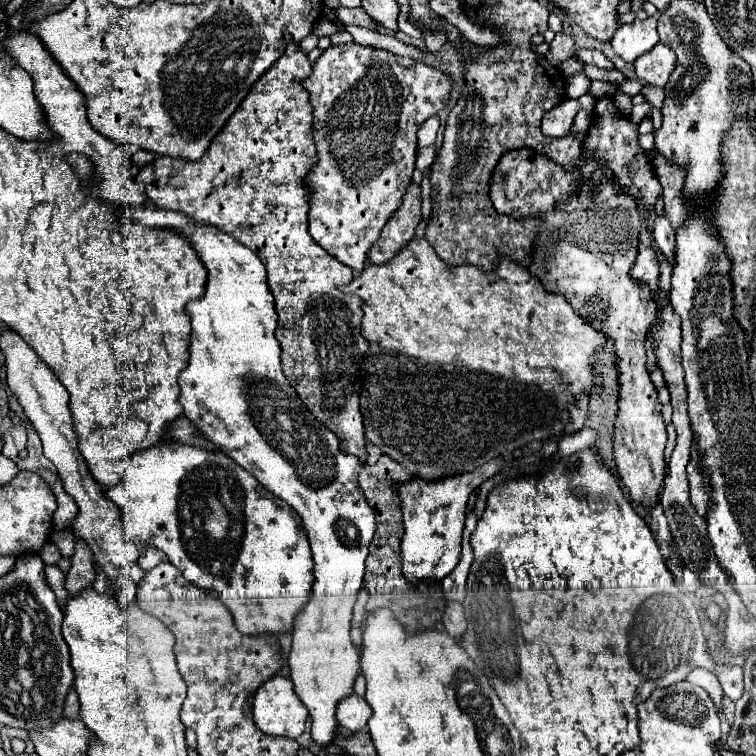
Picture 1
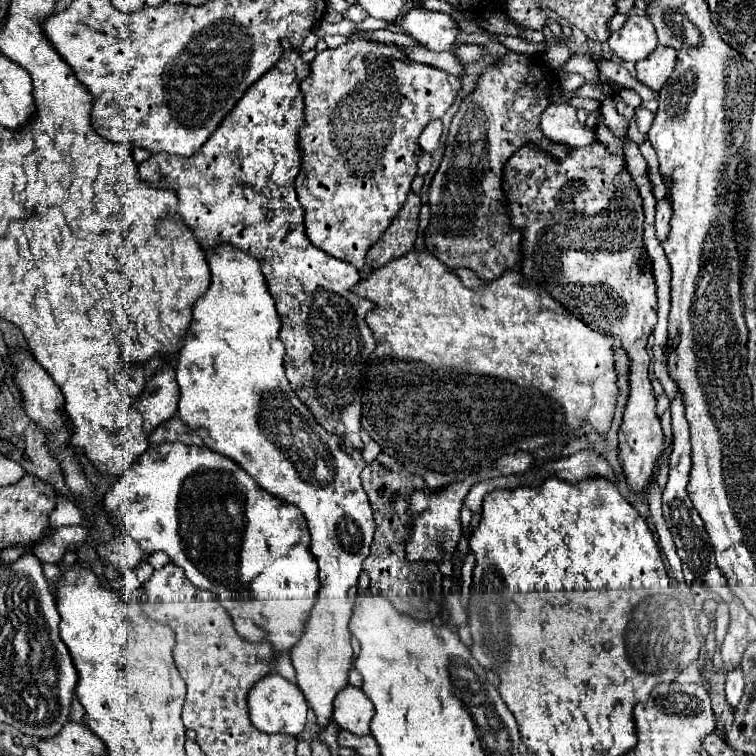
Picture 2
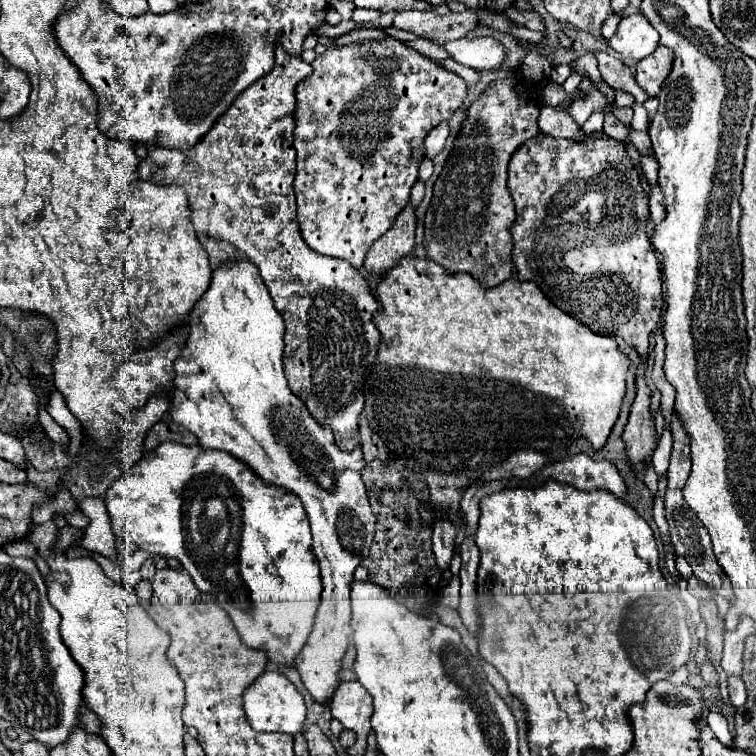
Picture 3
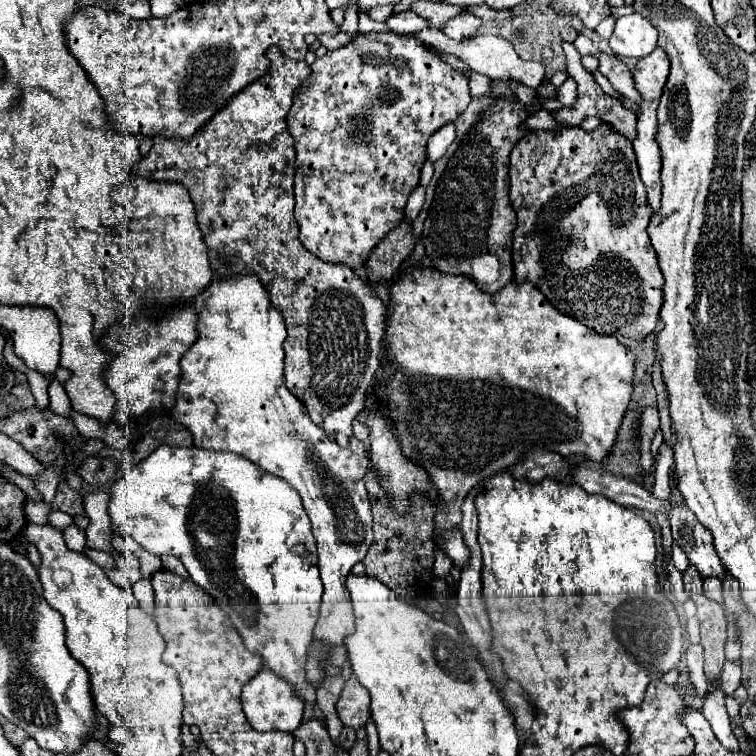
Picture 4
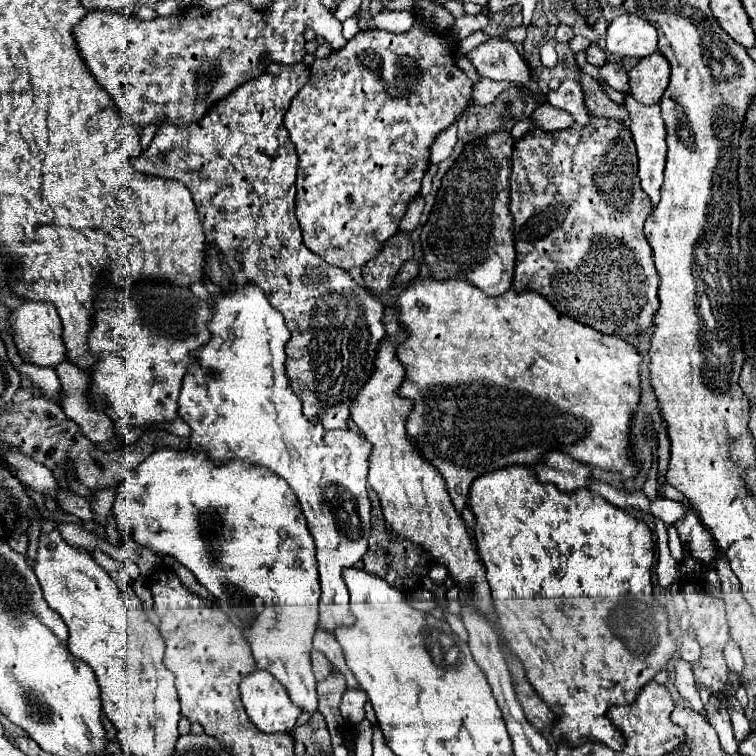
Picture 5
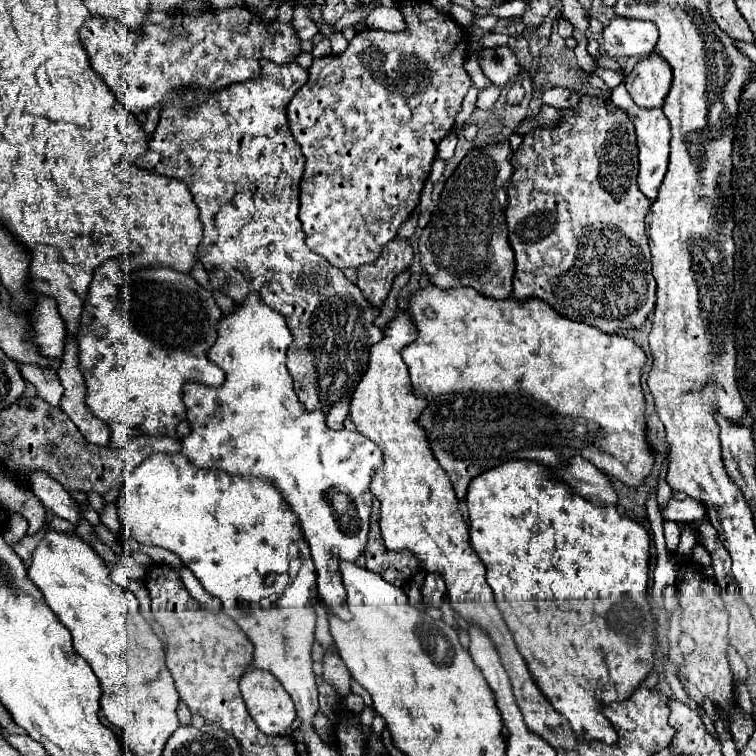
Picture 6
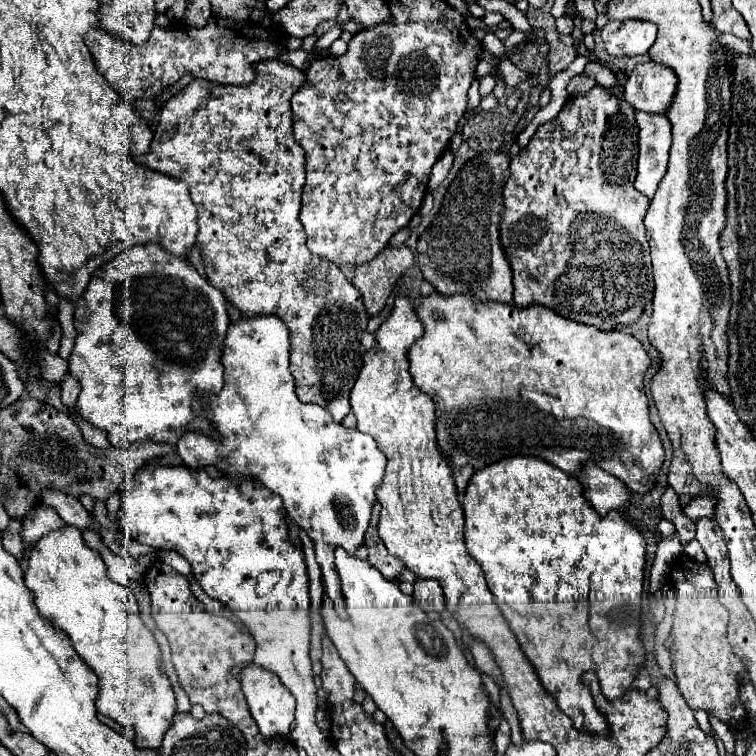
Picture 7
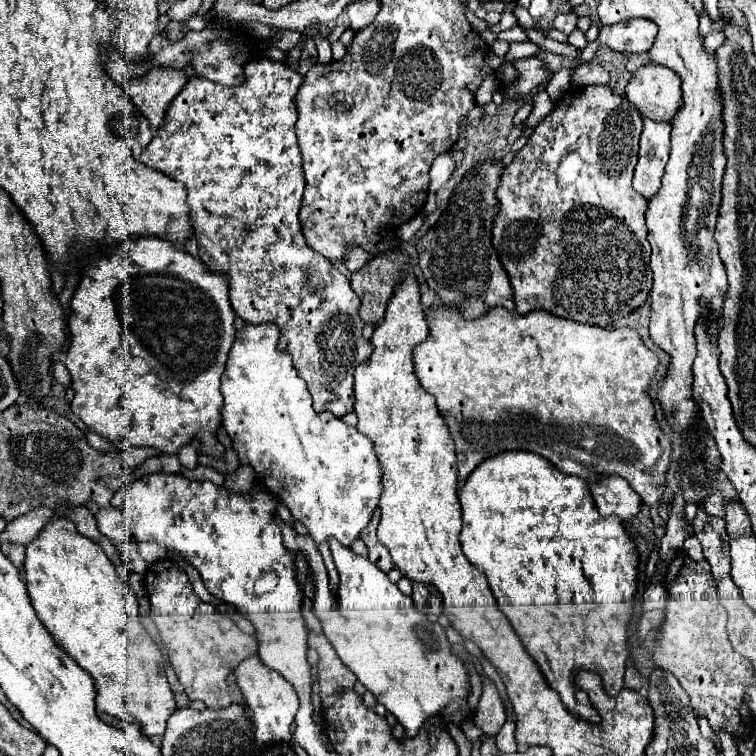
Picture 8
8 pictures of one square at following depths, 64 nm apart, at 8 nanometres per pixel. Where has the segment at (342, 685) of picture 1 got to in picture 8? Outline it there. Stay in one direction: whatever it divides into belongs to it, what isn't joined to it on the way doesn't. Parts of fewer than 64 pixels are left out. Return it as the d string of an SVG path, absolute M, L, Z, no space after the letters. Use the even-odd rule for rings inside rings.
M272 322L246 324L236 332L226 370L222 374L222 428L232 438L232 448L236 450L240 464L252 466L266 490L278 496L280 502L292 512L294 520L308 528L328 570L332 596L336 596L338 572L328 538L336 538L342 546L350 548L352 542L360 536L362 528L368 526L382 492L382 466L372 448L372 442L364 434L360 434L354 426L344 424L332 412L316 412L312 408L312 398L304 388L306 384L302 378L298 378L290 354L278 348L278 340L280 328ZM192 440L192 444L186 444L180 452L178 452L178 458L180 458L180 462L186 466L186 468L190 468L190 470L194 470L196 466L198 466L198 442L196 440Z

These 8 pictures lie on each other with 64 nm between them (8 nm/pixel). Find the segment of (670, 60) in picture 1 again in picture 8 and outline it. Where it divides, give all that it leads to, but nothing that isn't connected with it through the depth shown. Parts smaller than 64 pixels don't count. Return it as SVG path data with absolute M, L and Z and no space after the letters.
M658 64L640 66L626 86L626 100L652 120L670 122L682 104L680 98L680 76Z

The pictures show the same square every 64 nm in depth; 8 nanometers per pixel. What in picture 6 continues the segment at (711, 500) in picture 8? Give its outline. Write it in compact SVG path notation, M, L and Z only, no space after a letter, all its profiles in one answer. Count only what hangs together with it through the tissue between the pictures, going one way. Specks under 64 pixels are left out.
M670 498L668 504L664 508L660 508L660 512L662 512L664 520L672 520L676 524L692 522L692 520L694 522L702 522L704 520L704 508L696 500L690 500L690 498L686 498L682 502Z

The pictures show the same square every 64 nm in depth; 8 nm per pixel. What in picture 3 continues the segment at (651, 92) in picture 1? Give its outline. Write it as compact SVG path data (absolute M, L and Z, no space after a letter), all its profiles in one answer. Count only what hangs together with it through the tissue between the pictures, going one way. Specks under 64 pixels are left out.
M594 52L596 60L600 62L600 74L602 78L614 88L614 90L624 90L628 94L632 94L636 98L636 102L644 102L648 100L648 94L636 84L632 70L620 60L614 58L608 52Z

